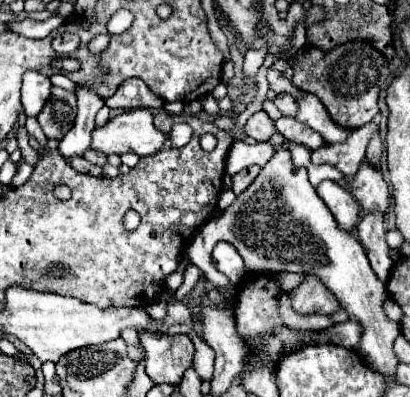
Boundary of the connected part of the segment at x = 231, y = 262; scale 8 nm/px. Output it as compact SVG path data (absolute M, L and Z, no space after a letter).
M217 242L213 250L213 262L219 272L225 274L233 285L238 285L245 276L243 258L229 242Z

